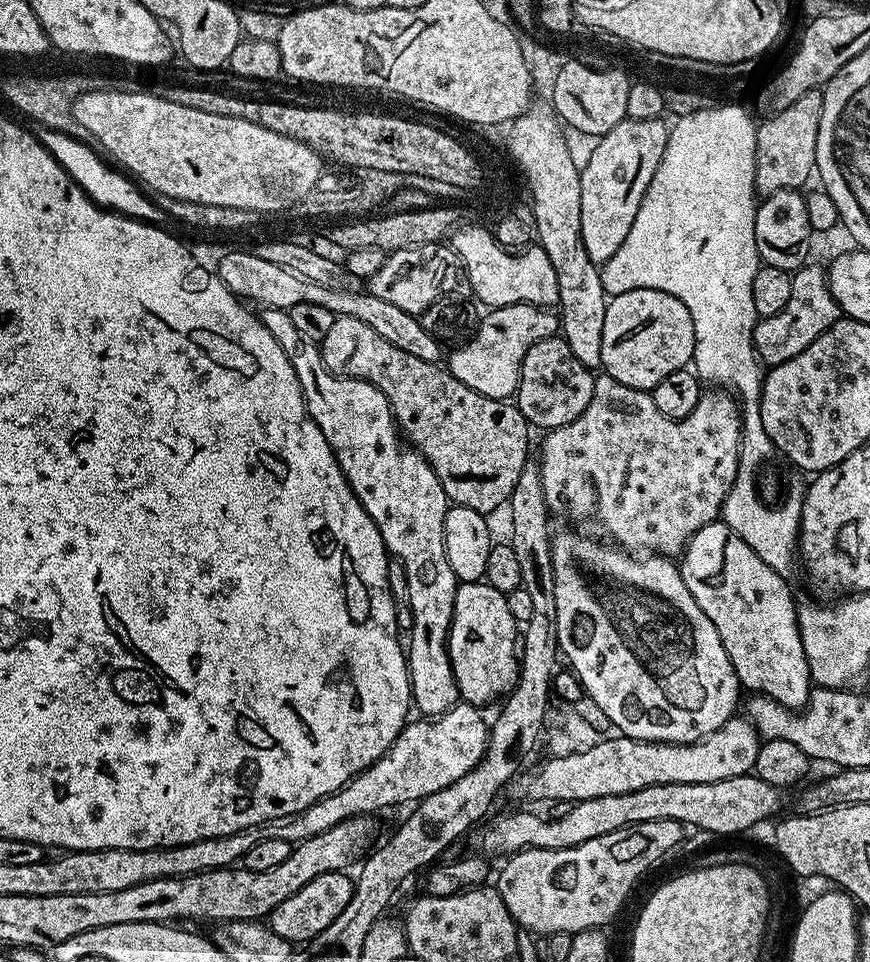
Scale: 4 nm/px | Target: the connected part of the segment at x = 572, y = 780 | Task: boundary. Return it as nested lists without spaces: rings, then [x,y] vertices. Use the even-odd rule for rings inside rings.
[[[744,716],[732,717],[714,734],[694,744],[647,743],[618,734],[581,754],[549,757],[538,773],[510,778],[506,792],[516,800],[524,796],[530,802],[558,800],[572,804],[586,798],[633,793],[652,785],[724,781],[749,775],[755,769],[761,743],[755,726]]]

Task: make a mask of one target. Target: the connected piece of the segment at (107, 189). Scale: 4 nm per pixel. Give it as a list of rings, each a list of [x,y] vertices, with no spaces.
[[[28,120],[27,130],[58,163],[65,172],[99,207],[117,211],[123,216],[138,219],[147,223],[160,224],[165,221],[164,212],[158,210],[155,201],[149,200],[140,192],[142,191],[125,173],[112,170],[106,166],[97,154],[84,143],[60,132],[59,129],[50,129],[37,120]]]

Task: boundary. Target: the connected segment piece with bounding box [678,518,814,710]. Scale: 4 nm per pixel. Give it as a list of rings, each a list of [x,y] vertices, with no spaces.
[[[720,518],[692,535],[679,557],[678,567],[694,602],[698,602],[702,614],[714,622],[714,630],[718,630],[718,638],[722,638],[722,646],[726,646],[726,654],[738,674],[741,689],[748,691],[749,688],[749,693],[769,696],[774,702],[793,710],[803,709],[812,695],[814,681],[806,662],[806,650],[802,650],[796,617],[798,600],[792,597],[792,588],[784,581],[787,579],[766,566],[766,562],[762,562],[762,558],[758,558],[758,554],[754,554],[742,538],[735,536]]]

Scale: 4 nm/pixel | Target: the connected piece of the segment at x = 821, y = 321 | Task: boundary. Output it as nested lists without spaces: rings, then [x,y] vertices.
[[[809,263],[791,273],[790,302],[778,314],[757,319],[754,326],[754,350],[761,365],[773,366],[801,354],[824,331],[830,330],[842,313],[828,285],[828,273],[821,265]]]

